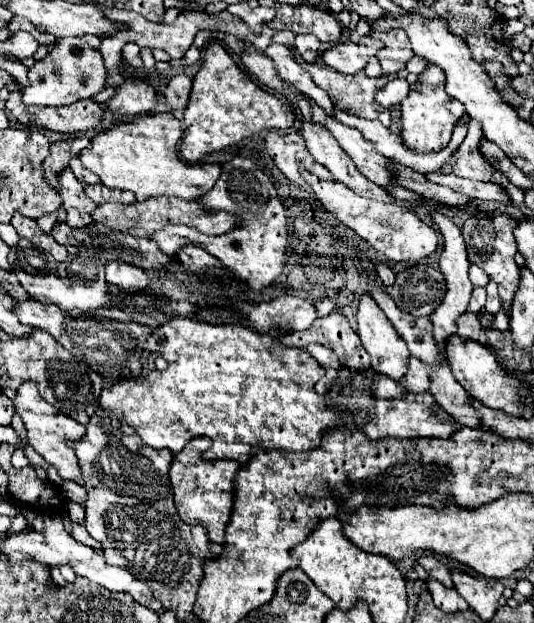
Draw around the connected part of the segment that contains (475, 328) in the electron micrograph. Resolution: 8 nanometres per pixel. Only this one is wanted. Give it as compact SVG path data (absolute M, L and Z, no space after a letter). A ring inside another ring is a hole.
M464 312L460 318L458 318L458 334L462 338L468 338L468 340L478 340L478 334L480 334L480 324L478 324L478 316L472 314L472 312Z

